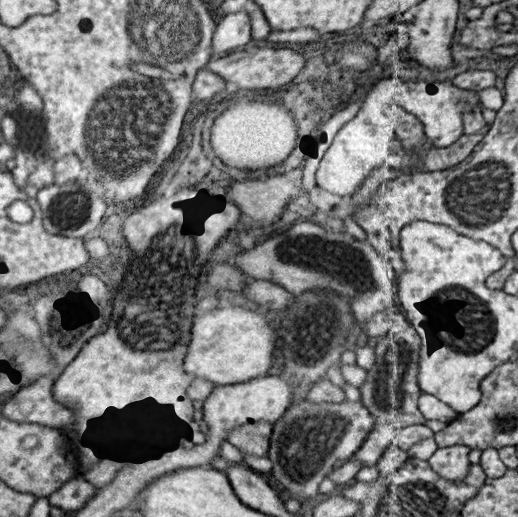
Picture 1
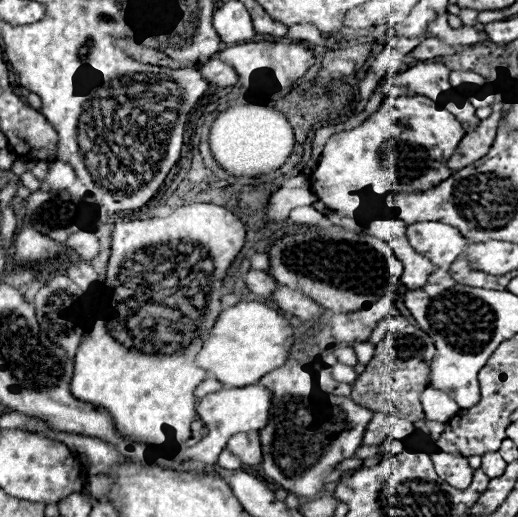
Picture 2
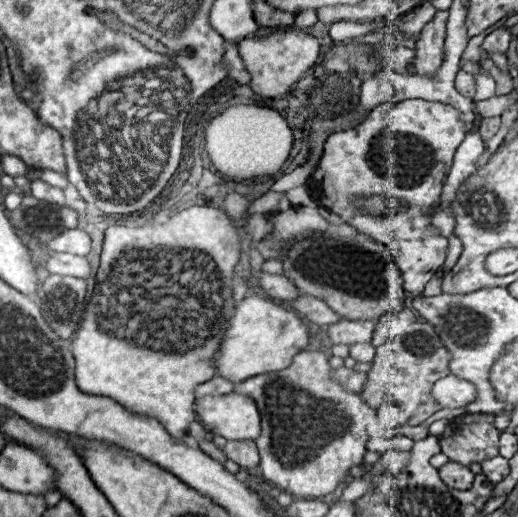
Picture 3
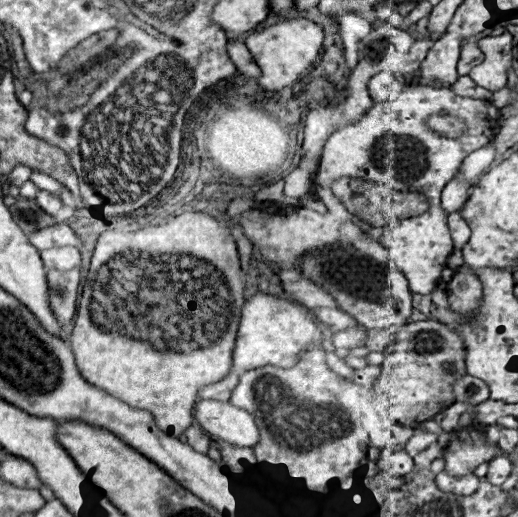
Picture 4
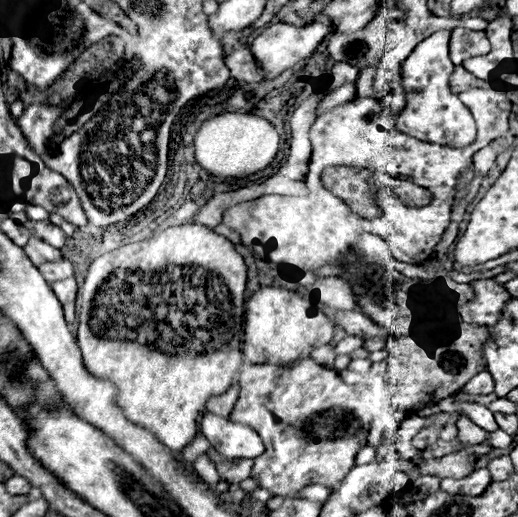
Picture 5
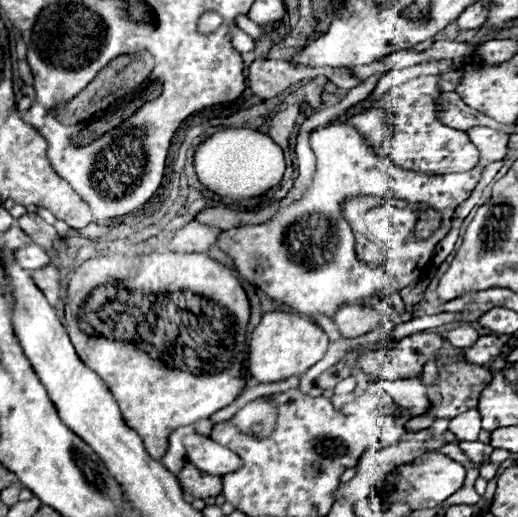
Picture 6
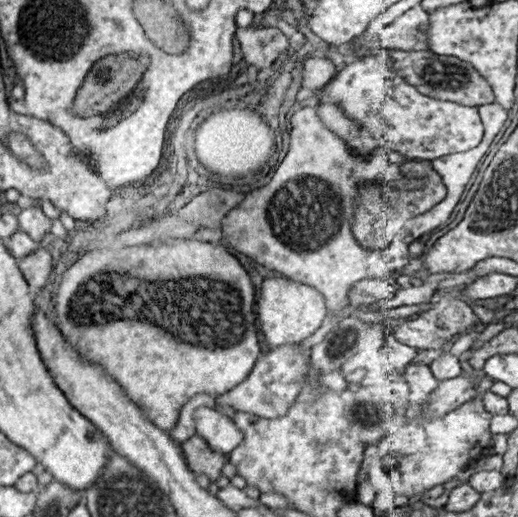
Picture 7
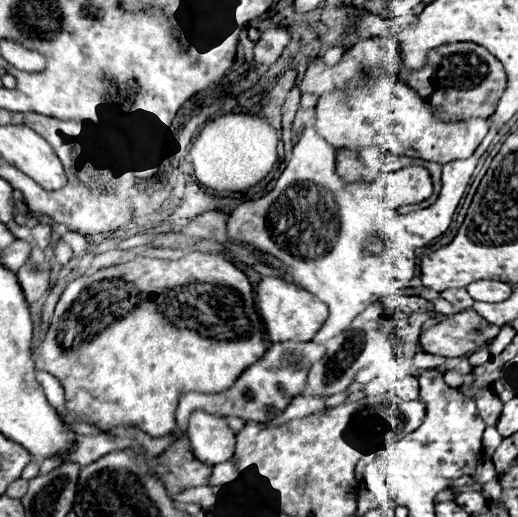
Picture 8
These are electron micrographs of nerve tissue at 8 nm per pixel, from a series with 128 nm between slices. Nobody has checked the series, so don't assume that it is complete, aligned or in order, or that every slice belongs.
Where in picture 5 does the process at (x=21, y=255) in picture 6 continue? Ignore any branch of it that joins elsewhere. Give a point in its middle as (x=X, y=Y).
(x=52, y=273)

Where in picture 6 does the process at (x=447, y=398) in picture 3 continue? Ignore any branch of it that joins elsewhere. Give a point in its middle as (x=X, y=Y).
(x=466, y=426)

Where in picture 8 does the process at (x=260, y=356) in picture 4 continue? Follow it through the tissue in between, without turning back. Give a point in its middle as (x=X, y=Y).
(x=292, y=312)

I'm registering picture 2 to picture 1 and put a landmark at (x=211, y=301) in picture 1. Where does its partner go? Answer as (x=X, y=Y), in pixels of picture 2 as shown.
(x=215, y=300)

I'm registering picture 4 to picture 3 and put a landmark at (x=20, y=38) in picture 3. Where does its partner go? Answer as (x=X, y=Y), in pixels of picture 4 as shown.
(x=20, y=38)

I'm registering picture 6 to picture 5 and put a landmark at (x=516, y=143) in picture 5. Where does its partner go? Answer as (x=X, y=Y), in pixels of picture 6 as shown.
(x=510, y=167)

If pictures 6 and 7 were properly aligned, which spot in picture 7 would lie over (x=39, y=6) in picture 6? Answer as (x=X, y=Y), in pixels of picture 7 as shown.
(x=25, y=0)

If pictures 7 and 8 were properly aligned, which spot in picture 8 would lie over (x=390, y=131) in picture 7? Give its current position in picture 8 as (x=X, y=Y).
(x=391, y=132)

